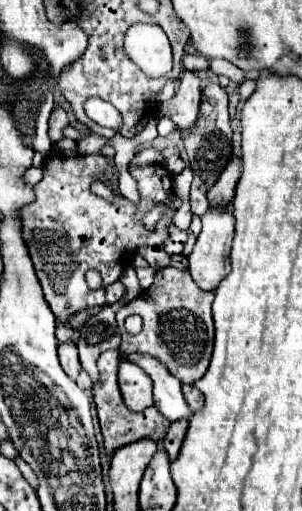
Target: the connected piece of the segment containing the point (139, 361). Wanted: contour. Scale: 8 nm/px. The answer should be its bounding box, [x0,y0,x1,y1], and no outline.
[118,351,192,421]

